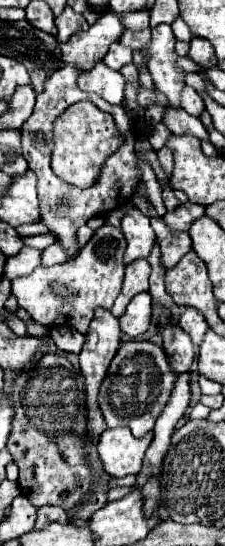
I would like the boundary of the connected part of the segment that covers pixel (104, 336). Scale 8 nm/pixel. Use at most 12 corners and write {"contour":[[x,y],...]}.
{"contour":[[95,309],[83,349],[87,439],[107,429],[97,407],[99,385],[121,345],[119,319]]}

